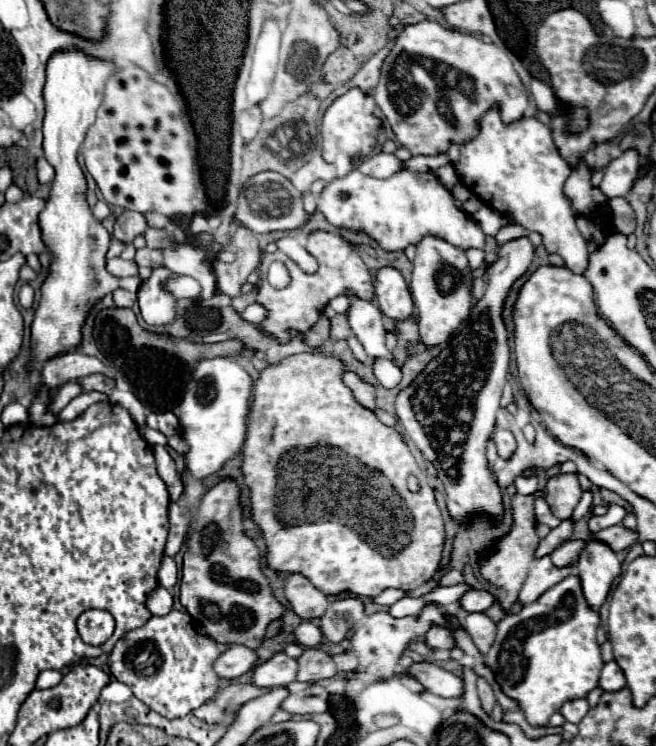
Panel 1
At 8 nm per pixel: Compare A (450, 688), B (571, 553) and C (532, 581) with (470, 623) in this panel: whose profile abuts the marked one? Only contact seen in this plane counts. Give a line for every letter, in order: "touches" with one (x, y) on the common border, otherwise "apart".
A: apart
B: apart
C: apart

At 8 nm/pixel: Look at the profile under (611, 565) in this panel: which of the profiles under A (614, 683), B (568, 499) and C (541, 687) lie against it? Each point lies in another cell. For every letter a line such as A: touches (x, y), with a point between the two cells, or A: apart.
A: apart
B: apart
C: touches (583, 592)

